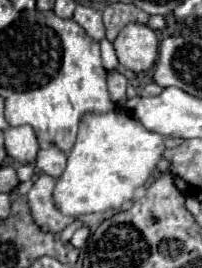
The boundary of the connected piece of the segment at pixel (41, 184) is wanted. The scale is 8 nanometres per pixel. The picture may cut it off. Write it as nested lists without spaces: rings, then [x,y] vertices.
[[[39,175],[39,179],[33,183],[33,187],[29,191],[29,207],[31,207],[35,223],[41,229],[59,233],[73,221],[73,217],[59,213],[59,209],[55,207],[55,203],[53,203],[55,181],[57,181],[55,177]]]

